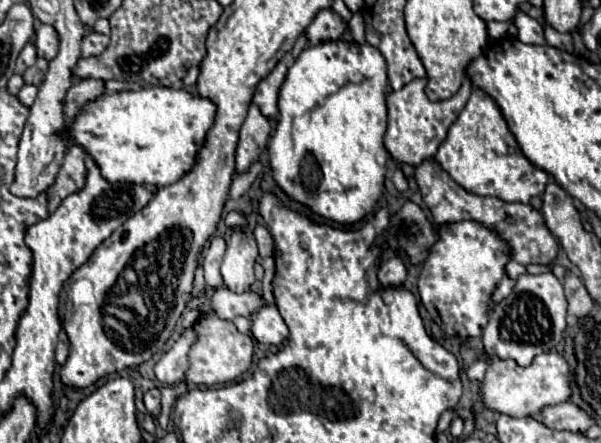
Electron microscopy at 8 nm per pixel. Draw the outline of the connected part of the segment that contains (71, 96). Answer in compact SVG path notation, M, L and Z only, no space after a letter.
M85 79L85 81L77 81L69 87L67 97L63 101L63 111L65 117L75 117L79 107L83 107L87 101L99 97L105 91L105 85L101 79Z

